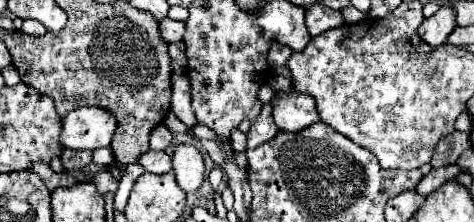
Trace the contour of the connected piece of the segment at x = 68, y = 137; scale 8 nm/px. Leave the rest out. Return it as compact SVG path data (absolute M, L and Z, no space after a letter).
M80 107L62 117L60 145L72 151L108 147L116 131L116 119L100 107Z

